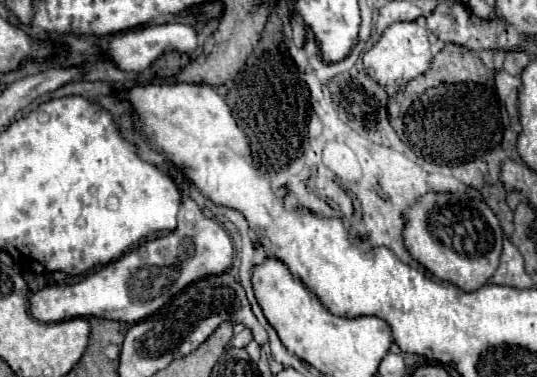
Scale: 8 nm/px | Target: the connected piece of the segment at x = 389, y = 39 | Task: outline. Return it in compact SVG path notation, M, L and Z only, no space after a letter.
M397 22L383 32L379 42L375 42L369 52L365 52L363 68L383 88L397 90L407 86L413 78L427 72L431 66L431 60L433 60L433 54L429 50L427 30L415 22Z

